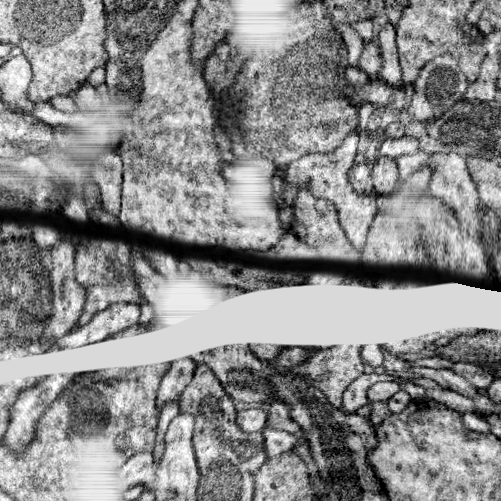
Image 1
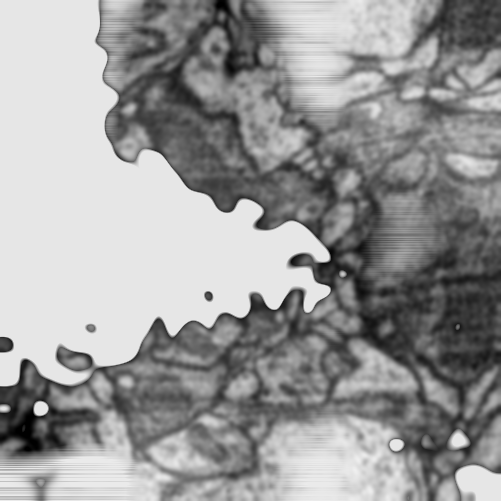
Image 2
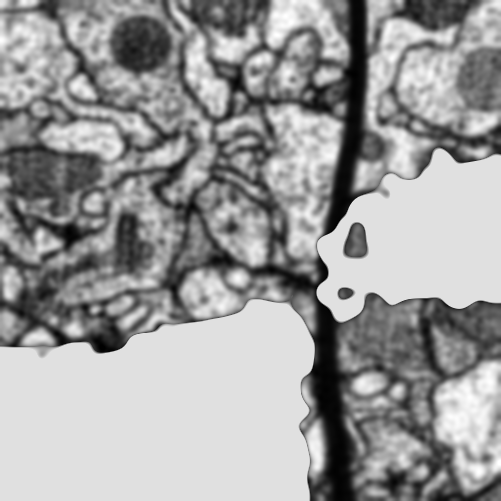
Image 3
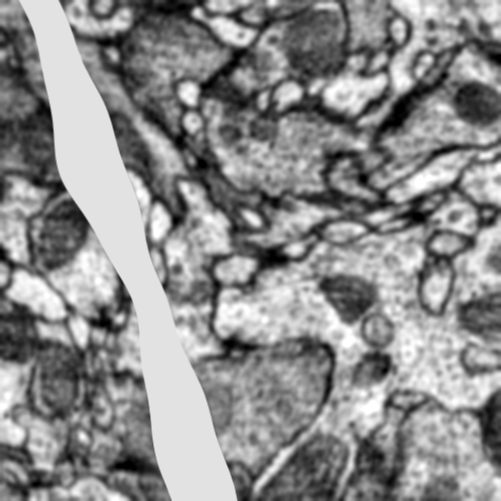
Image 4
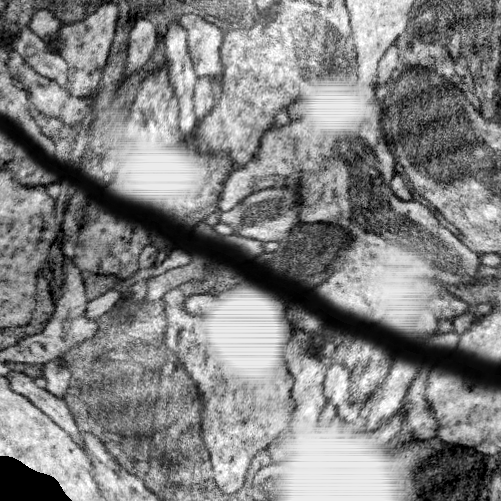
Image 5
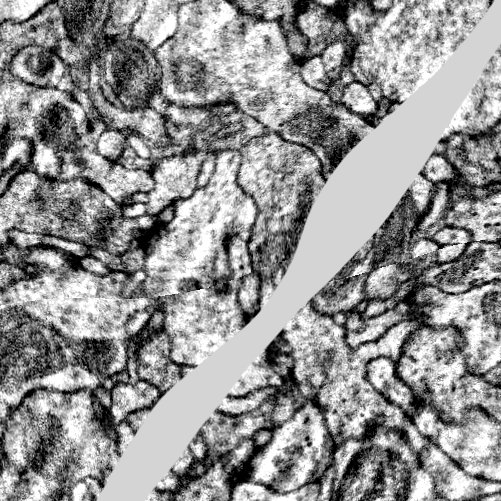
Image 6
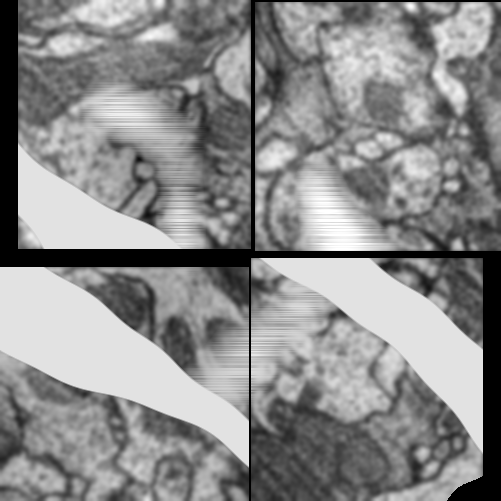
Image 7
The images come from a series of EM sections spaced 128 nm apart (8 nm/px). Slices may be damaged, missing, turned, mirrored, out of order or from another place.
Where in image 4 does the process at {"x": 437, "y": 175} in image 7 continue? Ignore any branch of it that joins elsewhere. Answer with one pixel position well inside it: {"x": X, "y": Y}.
{"x": 307, "y": 45}

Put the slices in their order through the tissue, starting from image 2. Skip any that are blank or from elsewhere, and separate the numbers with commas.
2, 5, 7, 4, 3, 1, 6

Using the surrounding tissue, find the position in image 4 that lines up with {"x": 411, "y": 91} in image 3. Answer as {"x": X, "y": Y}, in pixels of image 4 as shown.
{"x": 424, "y": 421}

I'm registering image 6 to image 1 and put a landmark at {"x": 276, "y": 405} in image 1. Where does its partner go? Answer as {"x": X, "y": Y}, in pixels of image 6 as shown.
{"x": 412, "y": 235}

